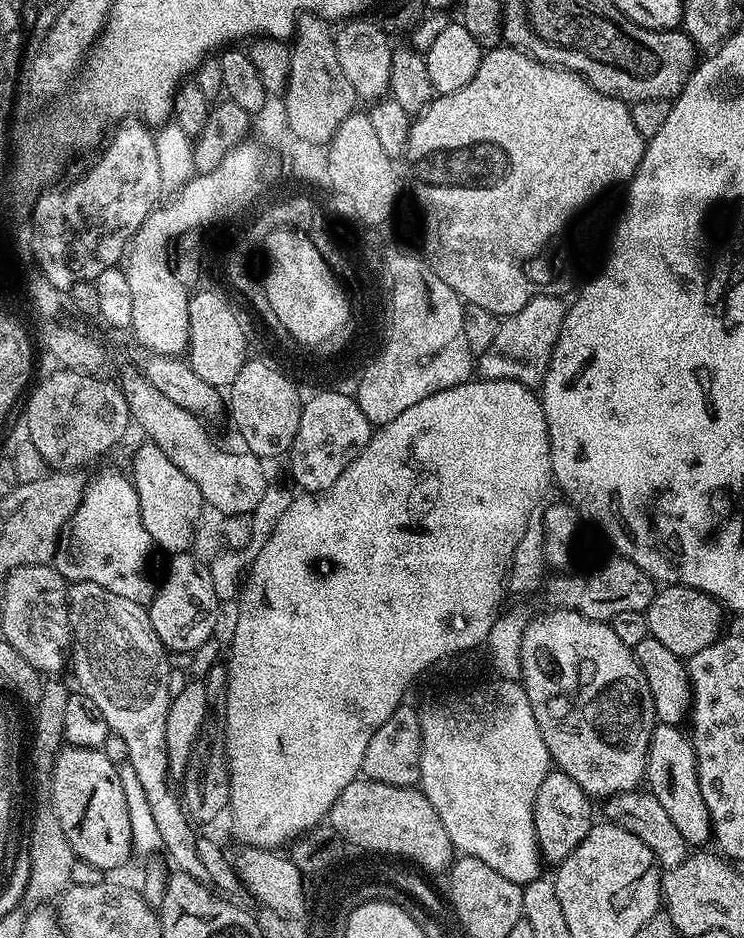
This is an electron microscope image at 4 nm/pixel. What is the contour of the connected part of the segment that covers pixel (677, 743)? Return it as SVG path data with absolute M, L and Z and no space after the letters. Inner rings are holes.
M657 723L653 728L647 746L644 782L647 791L654 794L654 798L661 803L683 840L690 846L702 846L707 839L711 839L712 820L709 818L709 808L702 801L691 739L680 731L682 730L677 725L672 724Z

